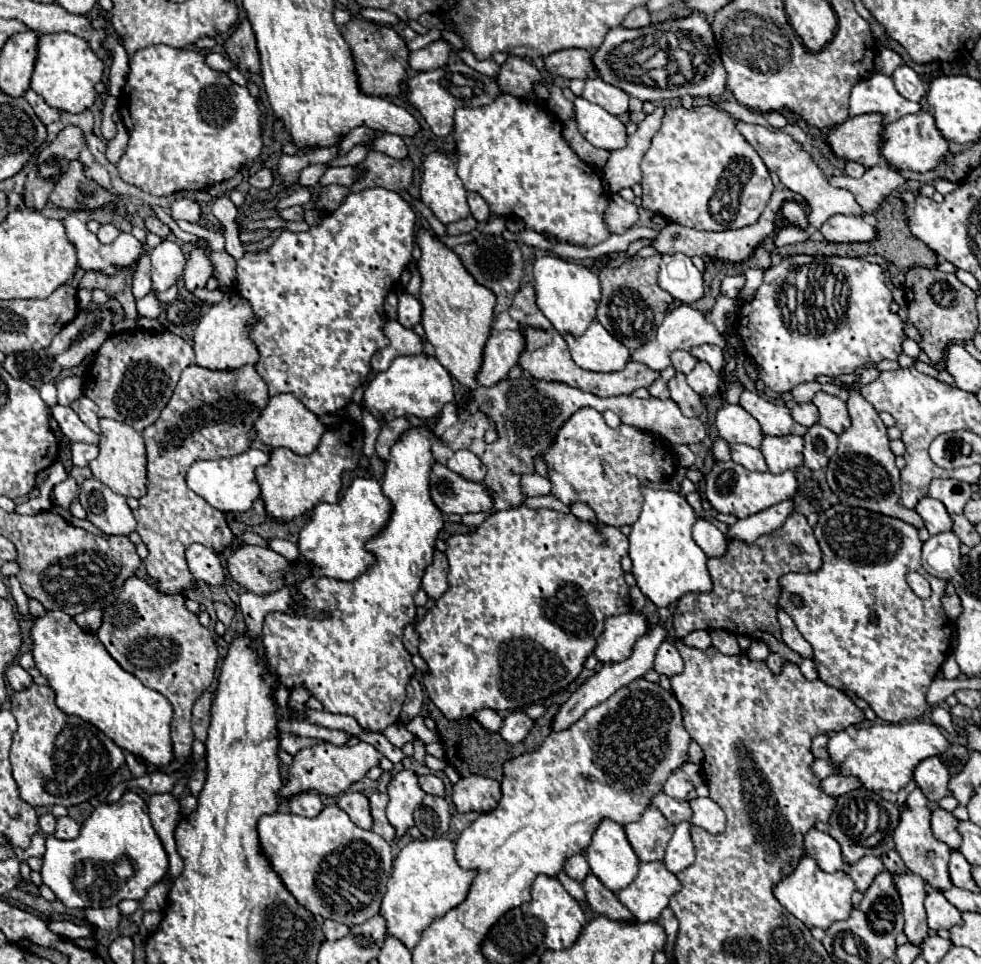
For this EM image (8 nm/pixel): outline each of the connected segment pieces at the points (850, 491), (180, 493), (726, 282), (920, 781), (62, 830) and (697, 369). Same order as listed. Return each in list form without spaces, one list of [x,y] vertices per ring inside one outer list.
[[[850,392],[848,398],[848,412],[852,424],[848,430],[840,434],[840,444],[836,454],[830,458],[826,468],[826,482],[830,490],[840,498],[840,502],[858,506],[870,512],[880,512],[886,516],[894,516],[922,528],[924,522],[916,510],[904,508],[900,504],[900,470],[896,466],[896,456],[890,450],[890,438],[886,434],[886,426],[880,420],[878,412],[862,400],[860,392]]]
[[[198,364],[186,366],[180,374],[180,382],[166,404],[166,408],[160,412],[158,420],[148,426],[144,434],[144,444],[148,452],[148,492],[144,498],[140,498],[140,508],[134,510],[134,518],[138,522],[136,532],[140,534],[142,542],[148,548],[148,558],[144,560],[146,572],[150,578],[156,580],[156,588],[162,594],[184,594],[190,588],[196,588],[196,580],[192,572],[188,570],[184,552],[190,544],[198,542],[216,554],[222,554],[230,542],[234,540],[234,534],[228,528],[226,516],[206,504],[198,494],[188,490],[186,486],[186,472],[190,464],[196,460],[216,460],[224,456],[234,456],[246,452],[252,442],[256,440],[254,422],[260,418],[262,410],[268,406],[268,386],[256,372],[254,364],[246,364],[238,370],[208,370]]]
[[[734,274],[734,276],[726,276],[722,280],[722,294],[728,298],[736,298],[740,294],[740,290],[744,288],[744,274]]]
[[[936,756],[926,758],[916,766],[914,780],[916,780],[918,788],[924,792],[924,796],[934,804],[944,796],[950,796],[950,790],[948,790],[950,774],[948,774],[946,766],[940,762],[940,758],[936,758]]]
[[[70,816],[58,818],[56,832],[54,832],[54,836],[56,836],[56,838],[72,840],[72,838],[76,838],[76,836],[78,836],[78,832],[80,832],[80,826],[78,826],[78,822],[76,822],[74,818],[70,818]]]
[[[698,362],[686,378],[690,388],[700,396],[712,396],[718,390],[718,374],[710,368],[708,362]]]

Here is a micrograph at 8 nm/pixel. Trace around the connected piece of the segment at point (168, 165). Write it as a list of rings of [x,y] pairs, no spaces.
[[[148,46],[148,48],[142,48],[138,50],[132,58],[130,58],[130,72],[126,76],[126,84],[118,96],[118,112],[128,128],[128,134],[130,134],[130,140],[128,140],[128,146],[126,146],[126,154],[122,154],[120,162],[116,164],[118,168],[118,174],[120,178],[126,182],[126,184],[132,184],[136,188],[140,188],[142,192],[148,192],[148,194],[154,194],[154,196],[170,196],[174,192],[180,192],[180,190],[206,190],[218,182],[224,182],[228,178],[232,178],[244,164],[250,164],[254,162],[258,156],[260,156],[260,150],[262,150],[262,124],[260,124],[260,108],[258,108],[258,102],[256,98],[250,96],[248,88],[246,86],[238,86],[234,84],[226,72],[216,72],[212,68],[206,66],[204,62],[204,54],[202,52],[196,52],[196,50],[182,50],[182,48],[172,48],[172,46]]]

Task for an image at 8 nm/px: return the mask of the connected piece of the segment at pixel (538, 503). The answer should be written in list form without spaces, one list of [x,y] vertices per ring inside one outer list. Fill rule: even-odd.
[[[540,496],[540,498],[526,498],[526,506],[528,508],[550,508],[550,510],[558,510],[562,514],[570,514],[570,508],[566,504],[562,504],[556,496]]]

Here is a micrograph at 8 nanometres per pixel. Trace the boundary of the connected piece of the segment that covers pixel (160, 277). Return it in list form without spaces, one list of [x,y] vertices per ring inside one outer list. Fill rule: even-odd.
[[[162,240],[152,252],[152,288],[154,290],[168,290],[176,282],[182,280],[186,258],[180,246],[172,240]]]

